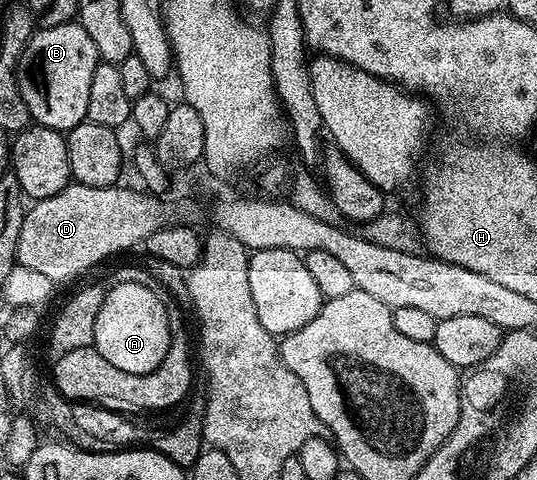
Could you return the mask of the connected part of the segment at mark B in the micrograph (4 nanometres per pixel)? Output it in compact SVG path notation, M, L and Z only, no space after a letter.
M65 21L62 25L38 28L33 38L25 45L23 55L19 59L17 68L17 82L19 95L23 95L23 103L27 103L30 118L36 124L52 129L68 131L87 118L87 98L91 92L91 79L95 76L95 67L99 58L95 51L95 43L91 43L91 35L83 31L83 27L76 21Z

